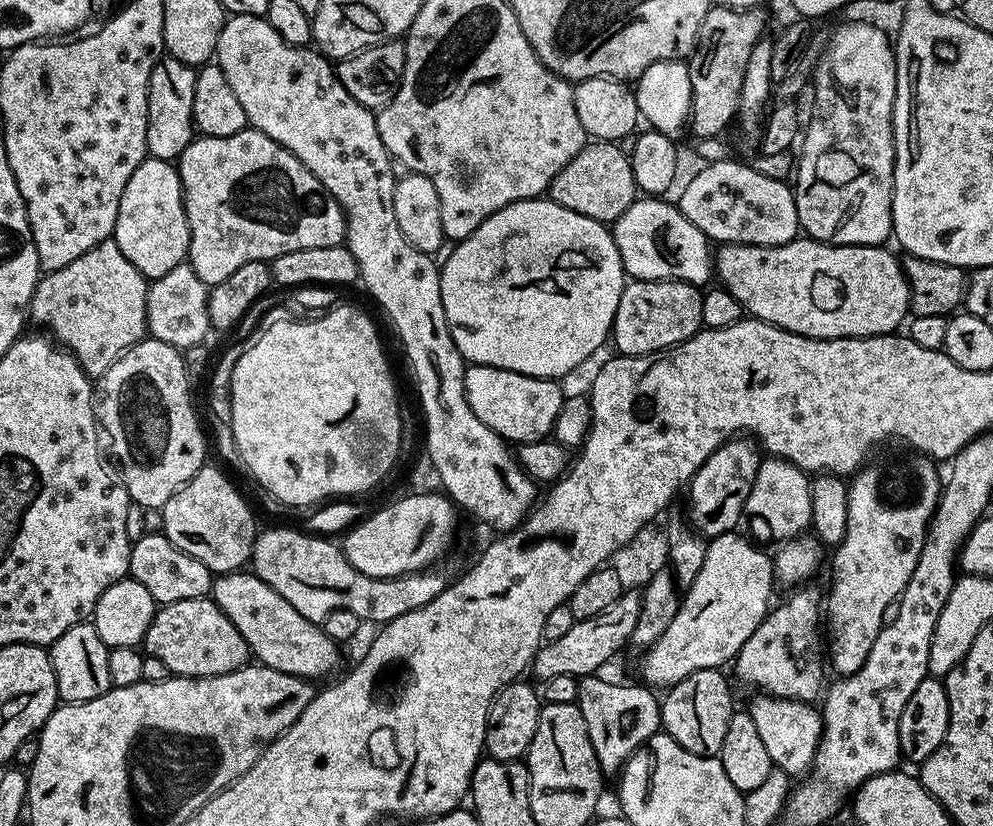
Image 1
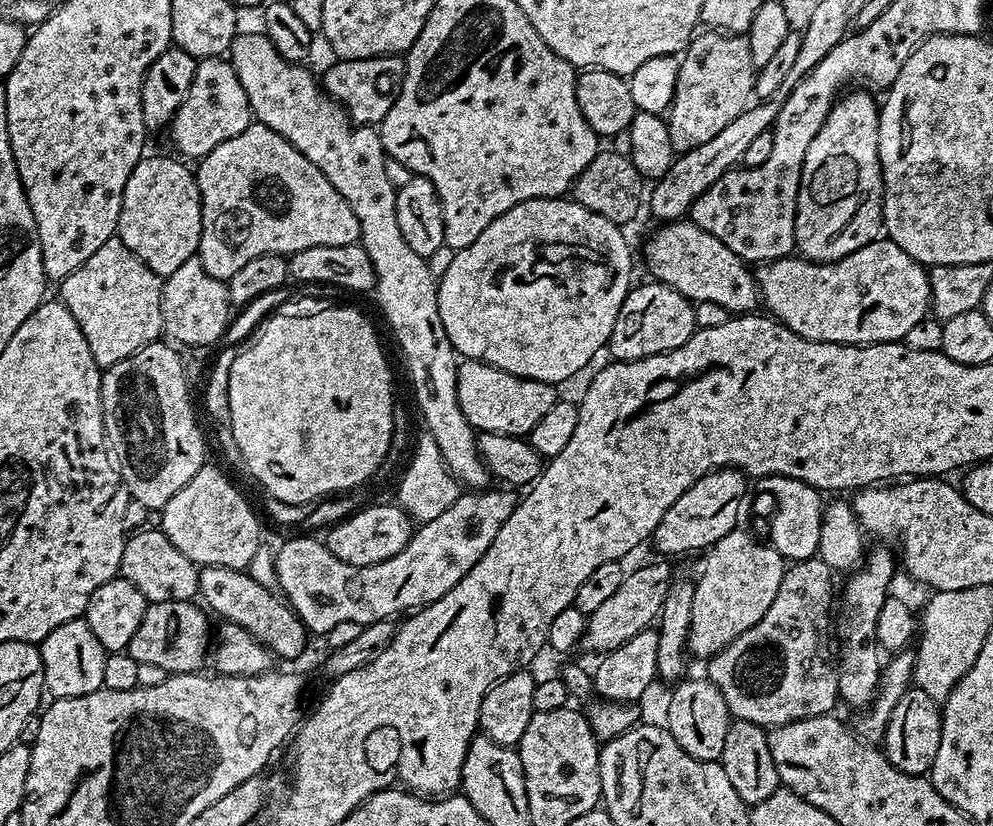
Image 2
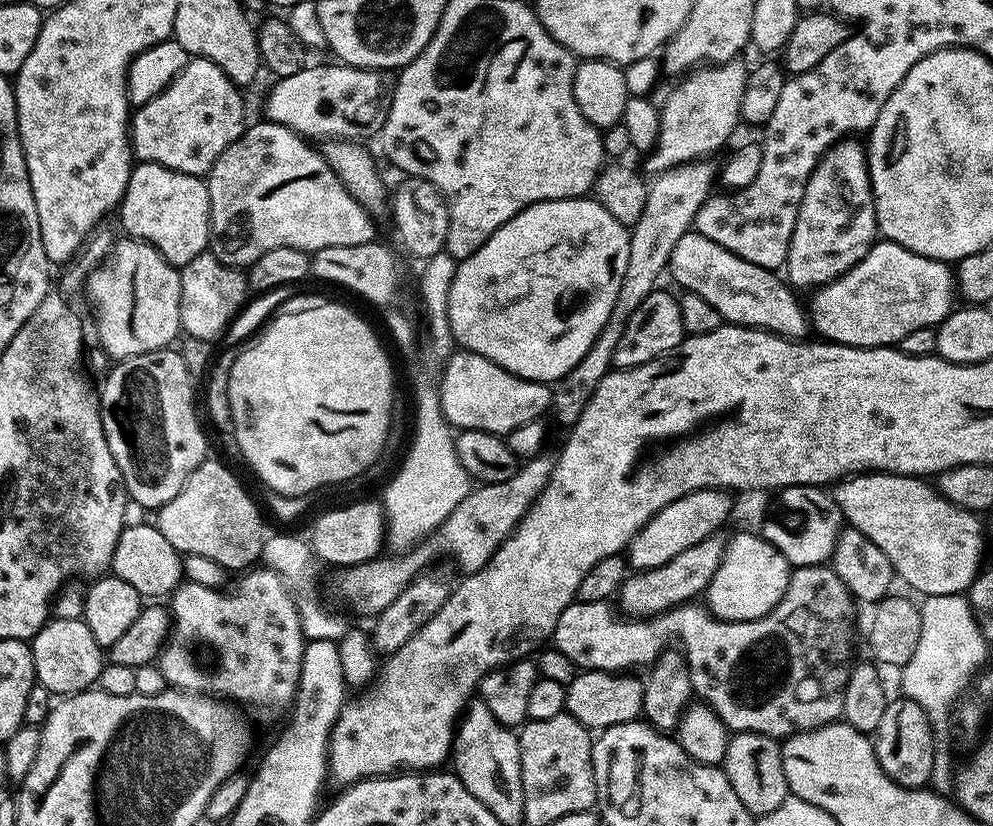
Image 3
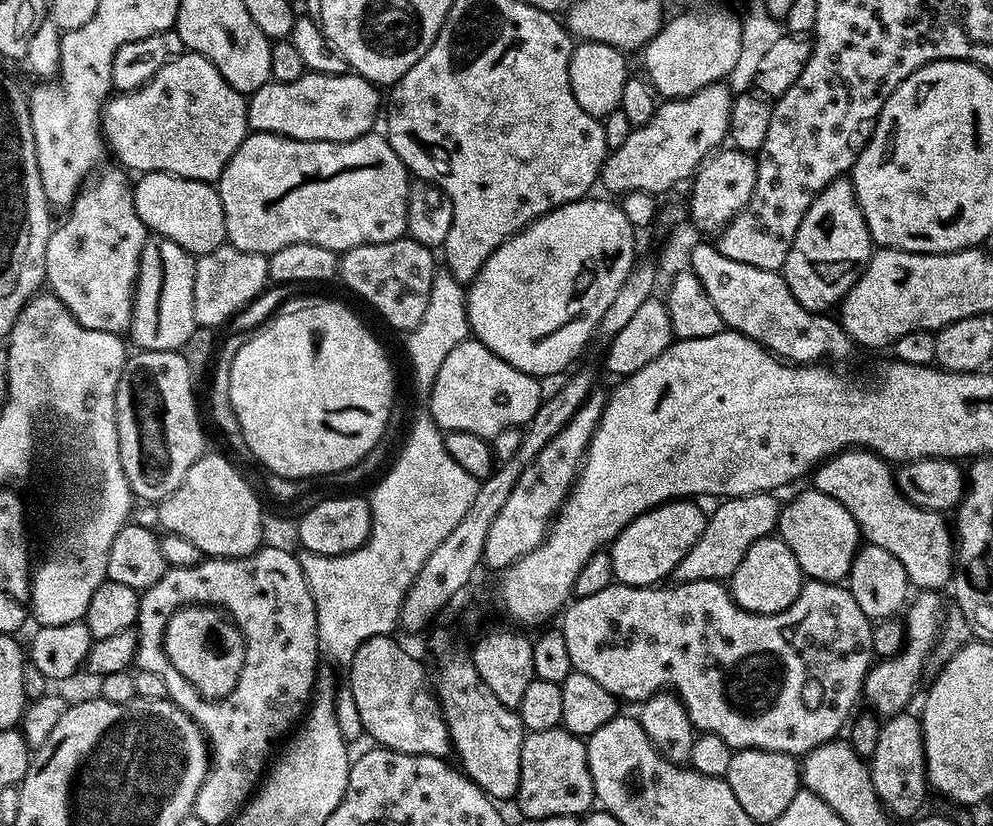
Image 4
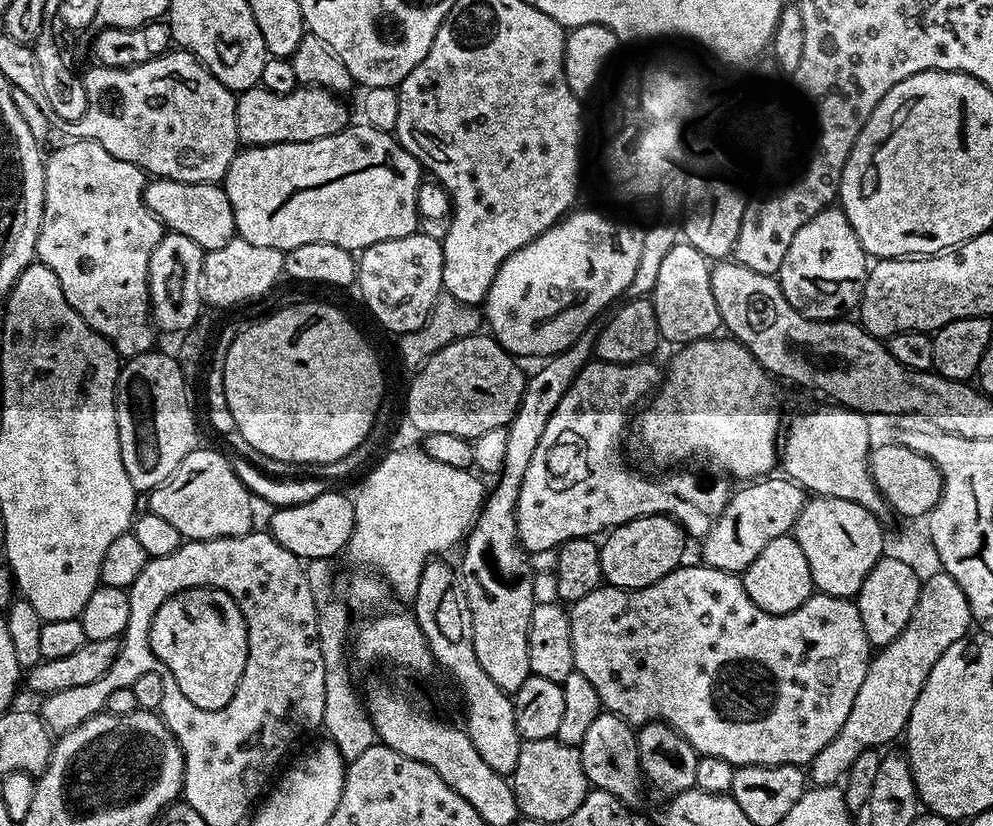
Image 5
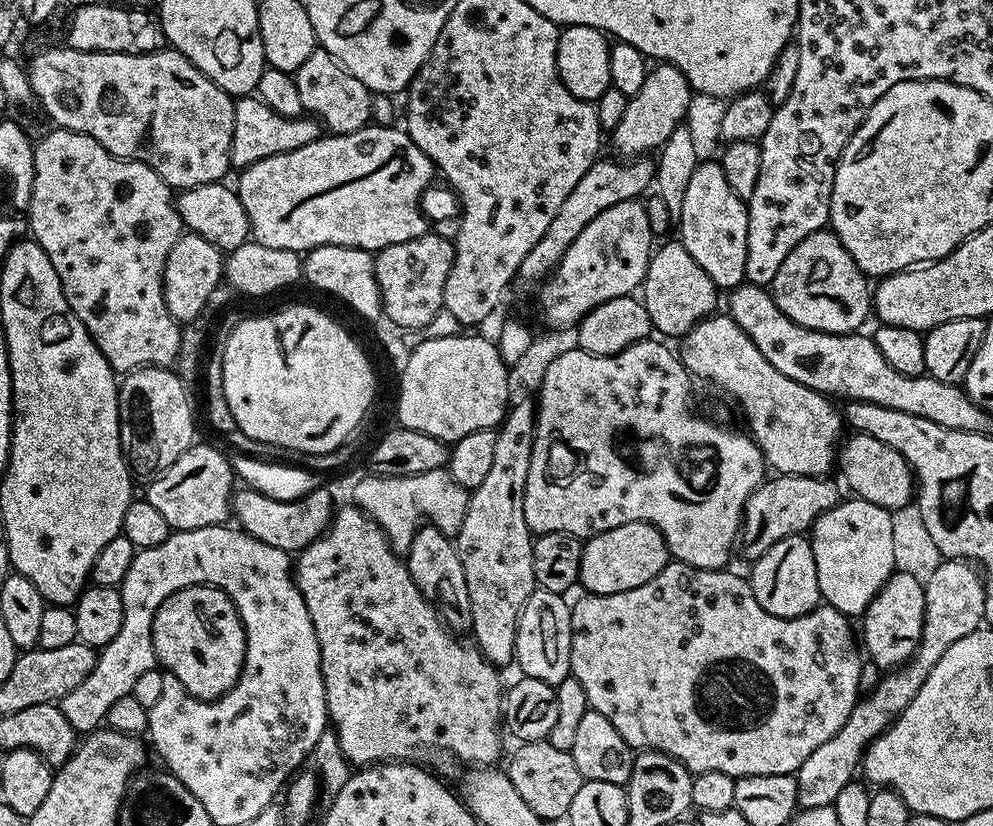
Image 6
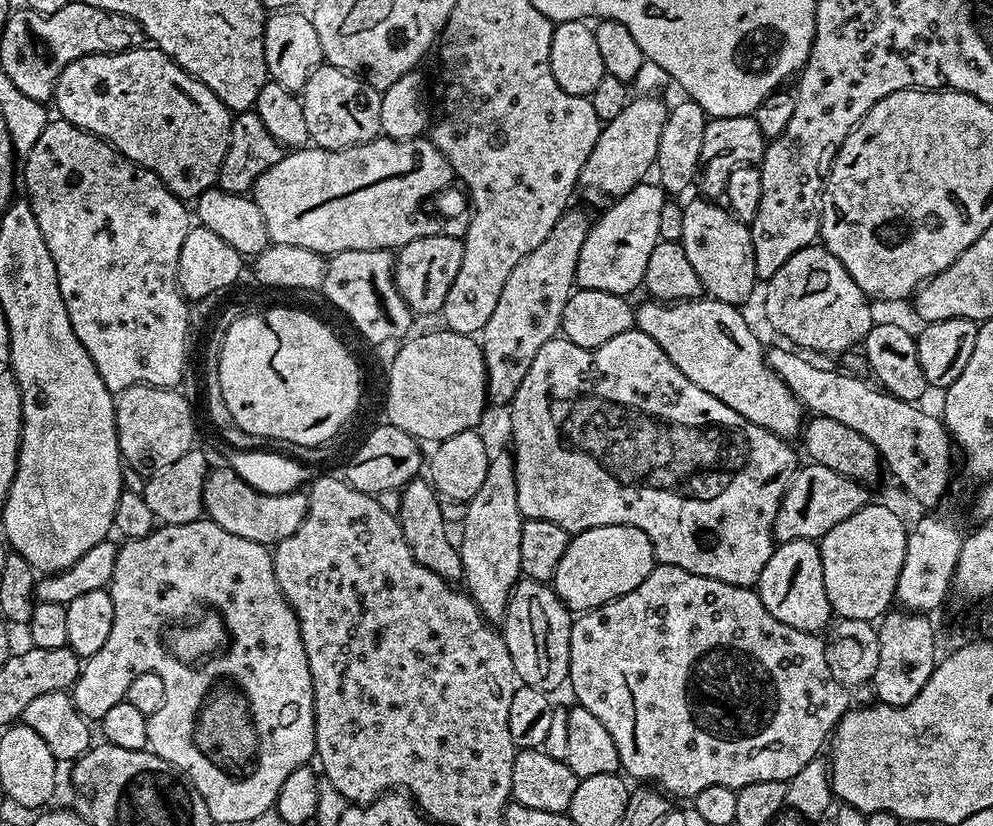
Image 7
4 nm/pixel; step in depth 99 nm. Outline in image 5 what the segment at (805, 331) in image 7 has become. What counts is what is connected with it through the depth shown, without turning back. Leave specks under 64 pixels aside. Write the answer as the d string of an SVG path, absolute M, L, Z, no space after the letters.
M829 206L794 234L794 242L790 242L786 258L782 258L778 279L786 302L798 314L811 320L838 320L859 309L869 267L870 257L862 250L862 242L858 242L844 209Z

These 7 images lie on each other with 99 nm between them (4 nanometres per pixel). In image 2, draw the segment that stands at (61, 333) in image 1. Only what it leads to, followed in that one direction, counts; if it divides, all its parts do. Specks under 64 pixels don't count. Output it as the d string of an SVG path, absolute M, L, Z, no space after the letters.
M113 238L106 241L102 246L98 246L98 251L91 258L86 258L86 262L82 266L78 266L78 270L74 270L74 274L70 274L65 280L59 281L58 288L60 288L60 292L58 292L59 300L68 307L70 314L74 314L78 326L82 326L82 334L86 334L86 342L90 342L90 354L94 354L94 362L98 362L101 370L114 367L115 364L122 362L127 356L134 355L139 348L144 348L147 344L155 344L161 339L164 332L164 319L162 318L164 280L158 274L154 274L154 270L150 270L150 266L142 263L119 238Z

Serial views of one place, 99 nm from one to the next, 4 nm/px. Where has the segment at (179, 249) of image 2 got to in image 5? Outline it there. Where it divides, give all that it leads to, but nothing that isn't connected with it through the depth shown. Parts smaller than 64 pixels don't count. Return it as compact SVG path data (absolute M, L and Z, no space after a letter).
M152 178L145 183L144 201L167 231L186 234L186 238L198 242L198 246L202 246L205 252L213 252L218 250L218 246L226 246L226 242L236 236L234 210L230 206L230 198L226 198L219 183L191 184Z

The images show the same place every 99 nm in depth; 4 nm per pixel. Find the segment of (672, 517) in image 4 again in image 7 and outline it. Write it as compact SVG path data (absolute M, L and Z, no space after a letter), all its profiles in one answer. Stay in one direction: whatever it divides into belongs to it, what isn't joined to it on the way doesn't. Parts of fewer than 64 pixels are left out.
M621 524L598 526L585 532L575 533L569 539L566 554L562 554L562 562L558 562L558 570L550 584L560 601L573 613L579 614L602 606L622 594L630 594L634 586L642 586L642 582L646 582L646 578L657 563L650 538L646 538L646 534L638 530L638 526L622 526Z

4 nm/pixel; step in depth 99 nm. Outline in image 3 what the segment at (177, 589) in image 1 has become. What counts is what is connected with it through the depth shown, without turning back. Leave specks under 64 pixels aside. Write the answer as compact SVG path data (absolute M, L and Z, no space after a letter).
M129 523L118 538L118 546L114 546L110 572L111 575L122 578L122 582L134 586L142 598L168 598L184 580L184 561L182 553L170 546L170 542L166 542L155 523Z

